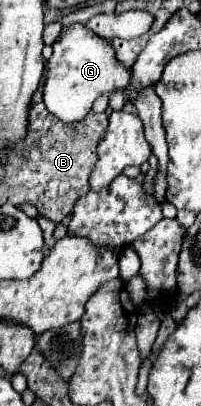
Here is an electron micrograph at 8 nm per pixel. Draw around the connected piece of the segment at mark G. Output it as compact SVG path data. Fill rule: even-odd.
M73 24L61 30L61 36L53 44L53 56L47 62L47 82L43 102L47 110L63 122L79 122L83 120L95 98L101 94L109 96L115 90L125 90L131 78L131 70L123 70L115 62L115 50L111 50L109 42L103 42L91 34L83 24Z

